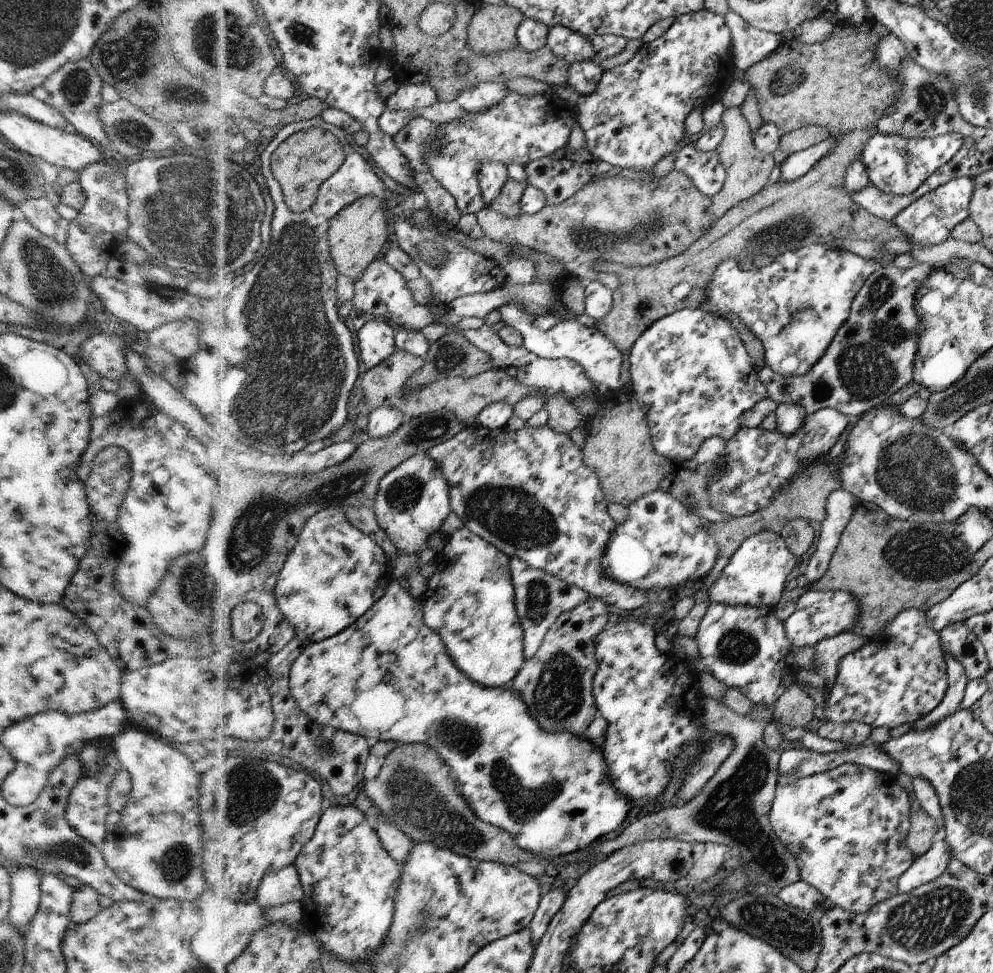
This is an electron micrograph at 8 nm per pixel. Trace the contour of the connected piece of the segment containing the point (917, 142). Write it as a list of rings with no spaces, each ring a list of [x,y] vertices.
[[[876,132],[867,142],[861,162],[866,168],[869,183],[885,195],[895,197],[915,193],[936,170],[947,165],[963,147],[963,135],[950,132],[934,138],[908,138],[902,134]]]

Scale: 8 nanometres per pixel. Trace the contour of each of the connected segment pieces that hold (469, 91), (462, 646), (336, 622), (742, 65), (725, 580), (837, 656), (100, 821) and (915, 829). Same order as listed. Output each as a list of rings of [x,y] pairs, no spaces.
[[[479,81],[468,88],[464,88],[464,92],[456,98],[459,104],[466,112],[486,112],[492,106],[496,106],[498,102],[502,102],[508,92],[508,86],[505,83],[496,83],[489,81]]]
[[[466,526],[445,536],[445,539],[444,548],[434,558],[436,572],[430,580],[430,588],[422,597],[425,604],[425,622],[428,628],[442,636],[448,654],[454,658],[456,666],[464,670],[468,679],[488,688],[505,687],[519,674],[525,660],[523,629],[515,606],[516,586],[511,578],[511,558],[473,534]]]
[[[330,506],[312,516],[299,539],[299,546],[296,546],[288,558],[274,594],[284,616],[296,628],[297,635],[319,643],[343,633],[359,622],[360,618],[368,614],[388,594],[388,588],[395,577],[392,575],[391,559],[387,551],[374,538],[356,527],[342,507]]]
[[[733,11],[723,17],[731,28],[731,51],[735,53],[735,68],[738,71],[746,72],[750,66],[776,52],[785,41],[783,35],[752,27]]]
[[[762,530],[758,534],[752,534],[740,544],[718,580],[708,588],[708,603],[720,602],[728,606],[776,606],[781,602],[786,580],[796,562],[796,556],[788,550],[779,533]]]
[[[852,631],[836,634],[832,638],[824,638],[824,641],[814,648],[816,666],[812,670],[802,667],[797,682],[810,688],[823,688],[825,693],[830,691],[838,676],[840,660],[846,654],[856,652],[856,648],[860,650],[865,639],[867,638],[856,636]]]
[[[108,737],[108,754],[104,754],[104,770],[96,770],[94,774],[88,774],[88,776],[82,776],[72,788],[72,792],[68,798],[68,804],[65,808],[65,820],[72,826],[72,829],[84,840],[88,840],[90,844],[94,844],[97,847],[105,840],[106,837],[106,814],[109,814],[110,808],[107,802],[108,792],[110,789],[110,782],[112,782],[112,774],[118,774],[120,766],[118,764],[118,758],[114,754],[114,738]]]
[[[912,800],[912,829],[907,838],[907,846],[911,848],[912,854],[917,858],[928,853],[932,845],[932,836],[936,834],[934,820],[920,808],[916,800]]]

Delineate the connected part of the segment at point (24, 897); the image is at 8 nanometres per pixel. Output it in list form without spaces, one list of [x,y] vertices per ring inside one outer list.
[[[14,867],[13,869],[11,875],[11,907],[8,916],[11,923],[25,936],[26,931],[23,930],[23,926],[28,926],[39,909],[41,874],[30,867]]]

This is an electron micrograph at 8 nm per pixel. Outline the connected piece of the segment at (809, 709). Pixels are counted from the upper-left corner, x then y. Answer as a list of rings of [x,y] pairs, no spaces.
[[[792,684],[774,702],[773,719],[780,718],[784,725],[792,726],[792,728],[805,728],[808,722],[814,718],[815,708],[814,700],[806,694],[804,689],[802,690],[798,684]]]

